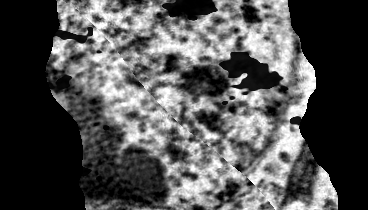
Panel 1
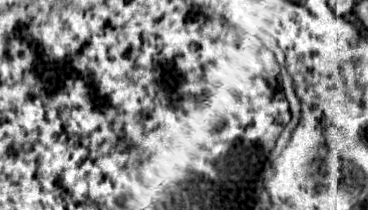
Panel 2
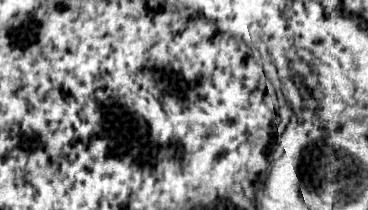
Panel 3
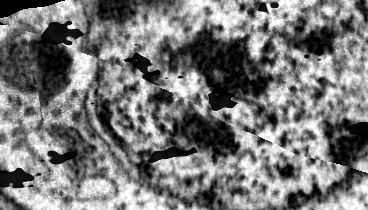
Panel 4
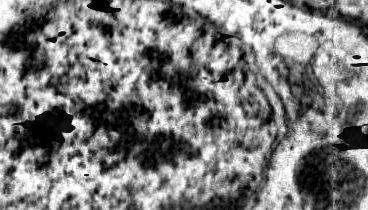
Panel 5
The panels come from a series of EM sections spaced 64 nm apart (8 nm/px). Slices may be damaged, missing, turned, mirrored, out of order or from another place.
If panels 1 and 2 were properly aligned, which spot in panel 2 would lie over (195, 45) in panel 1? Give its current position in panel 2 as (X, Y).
(130, 83)

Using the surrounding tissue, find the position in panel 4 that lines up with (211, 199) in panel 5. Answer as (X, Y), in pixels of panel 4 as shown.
(131, 15)

